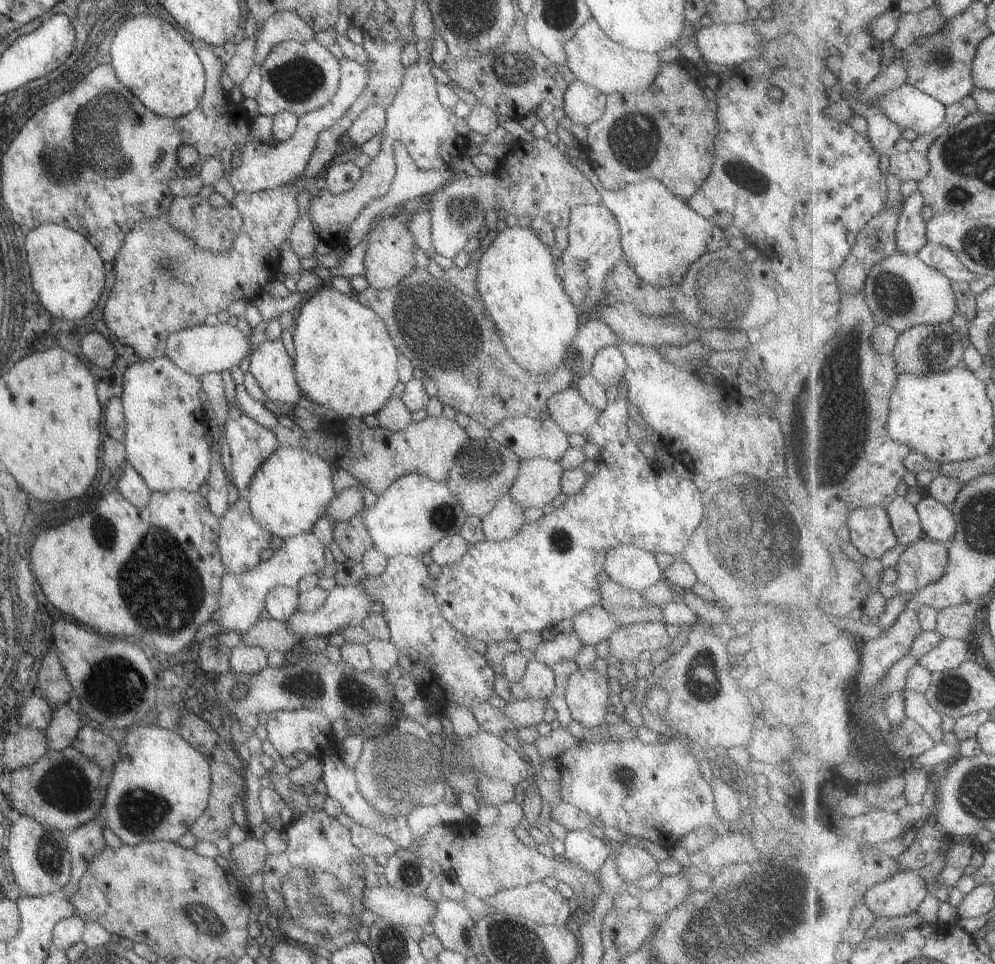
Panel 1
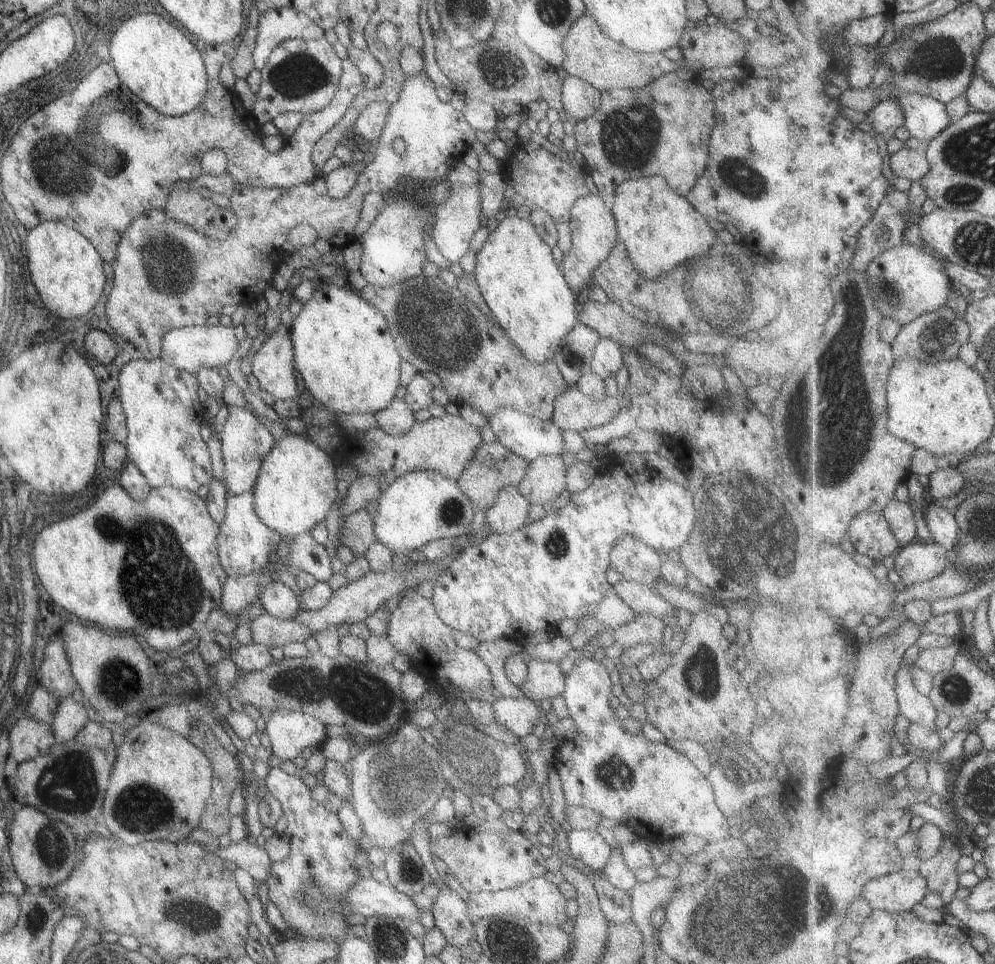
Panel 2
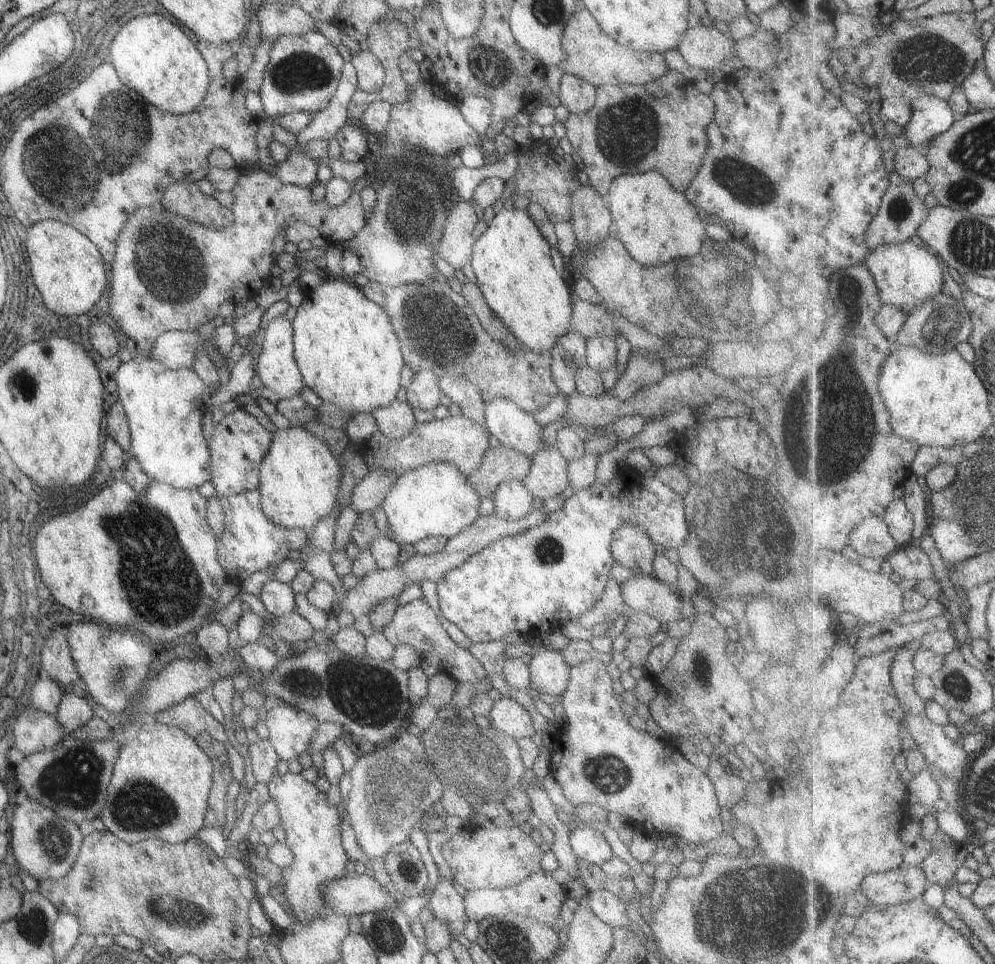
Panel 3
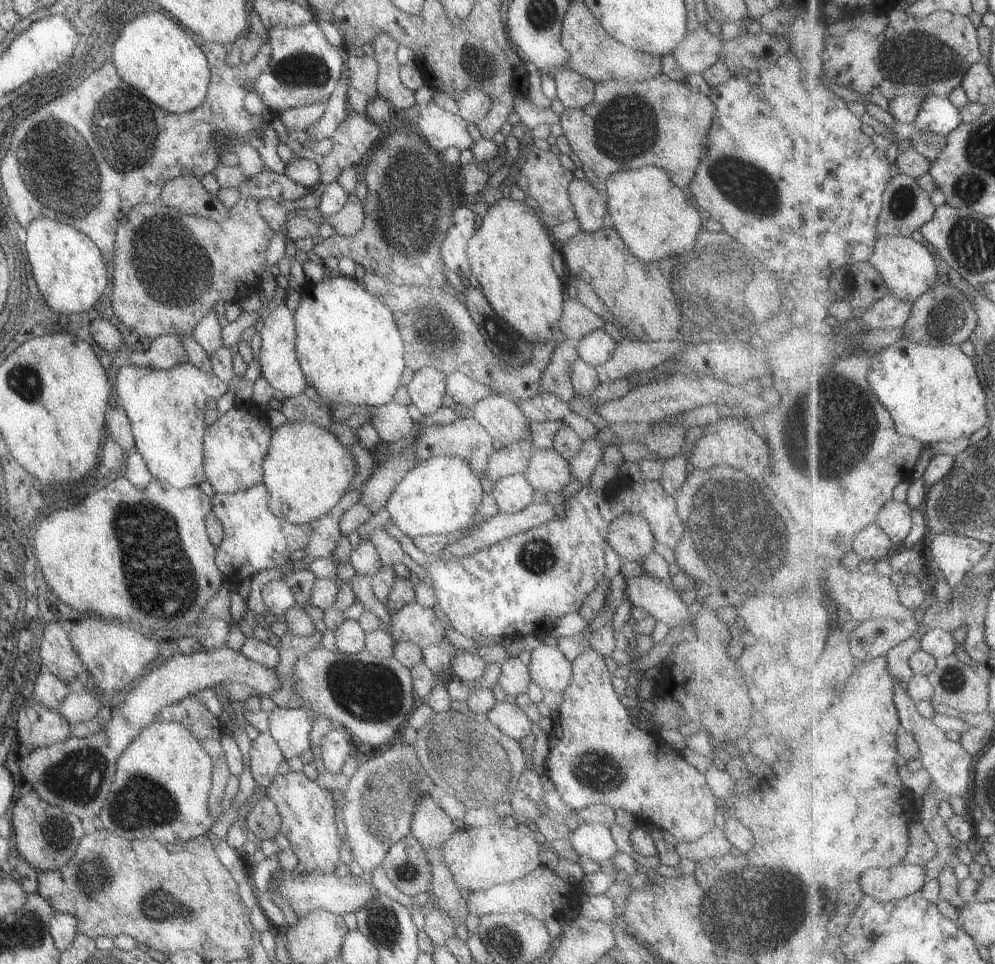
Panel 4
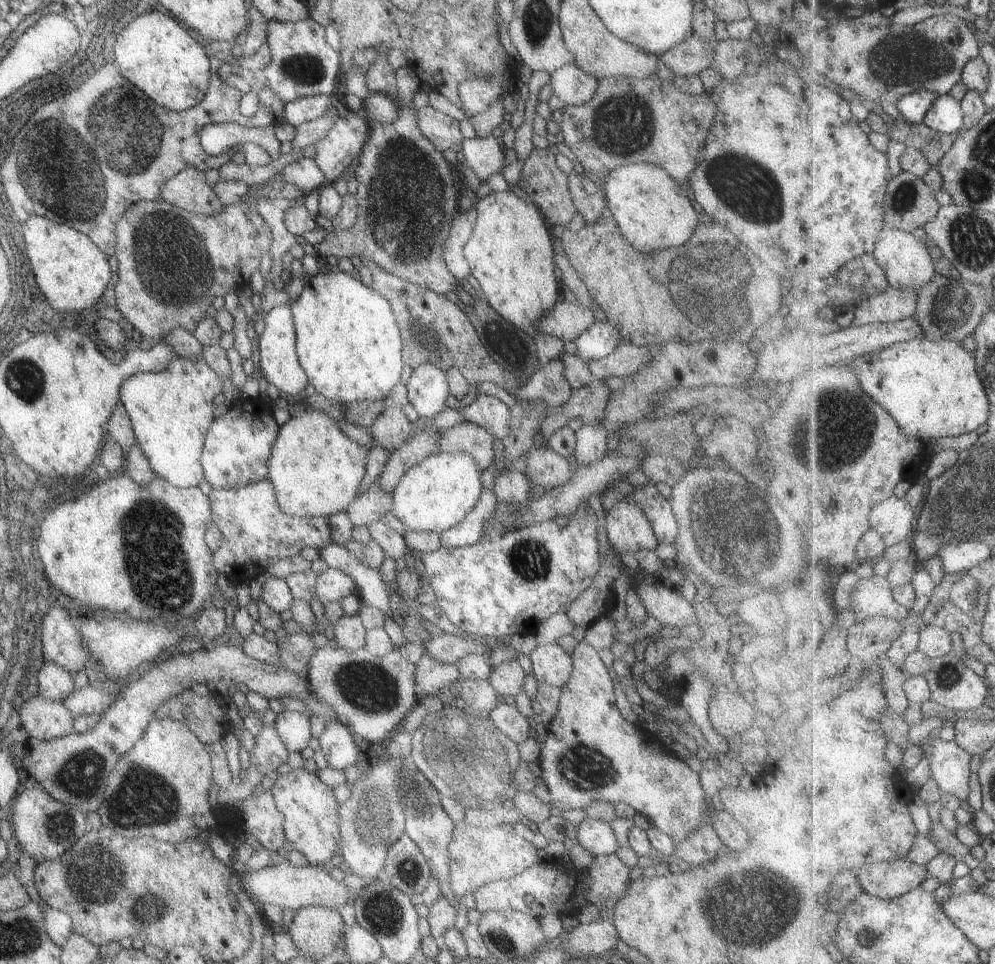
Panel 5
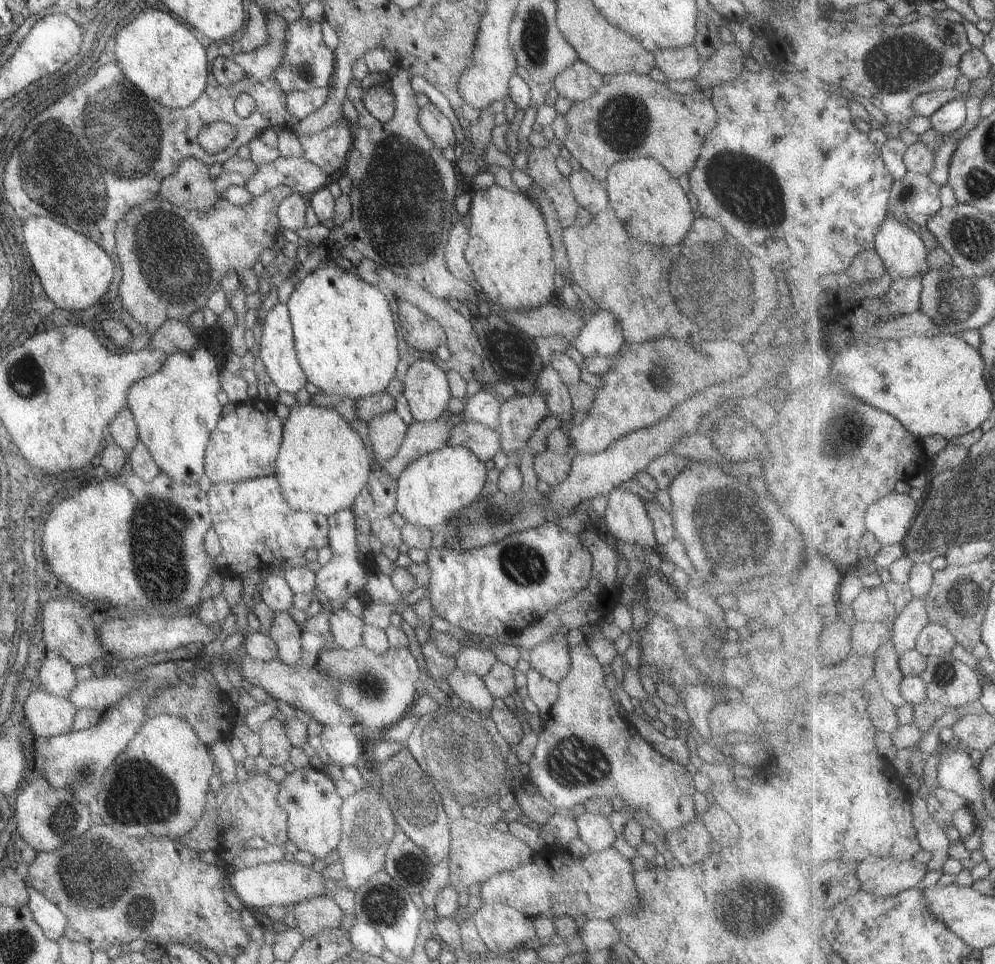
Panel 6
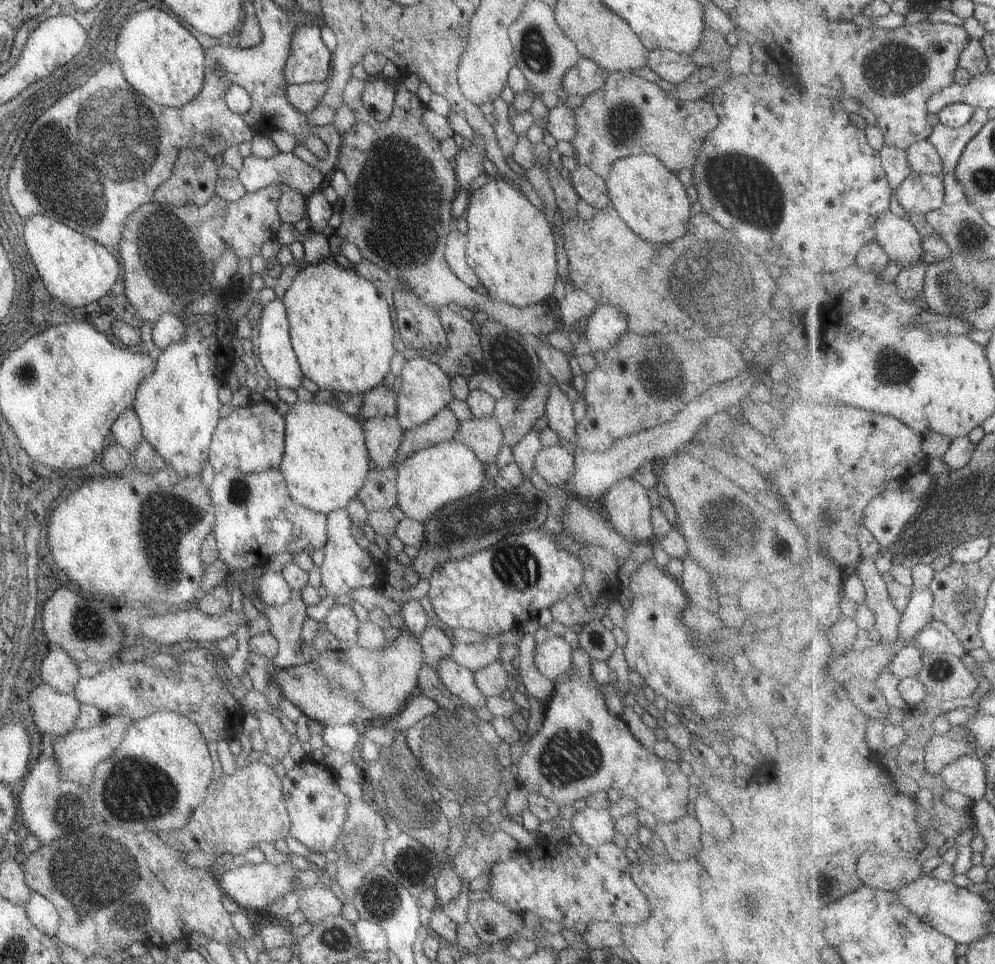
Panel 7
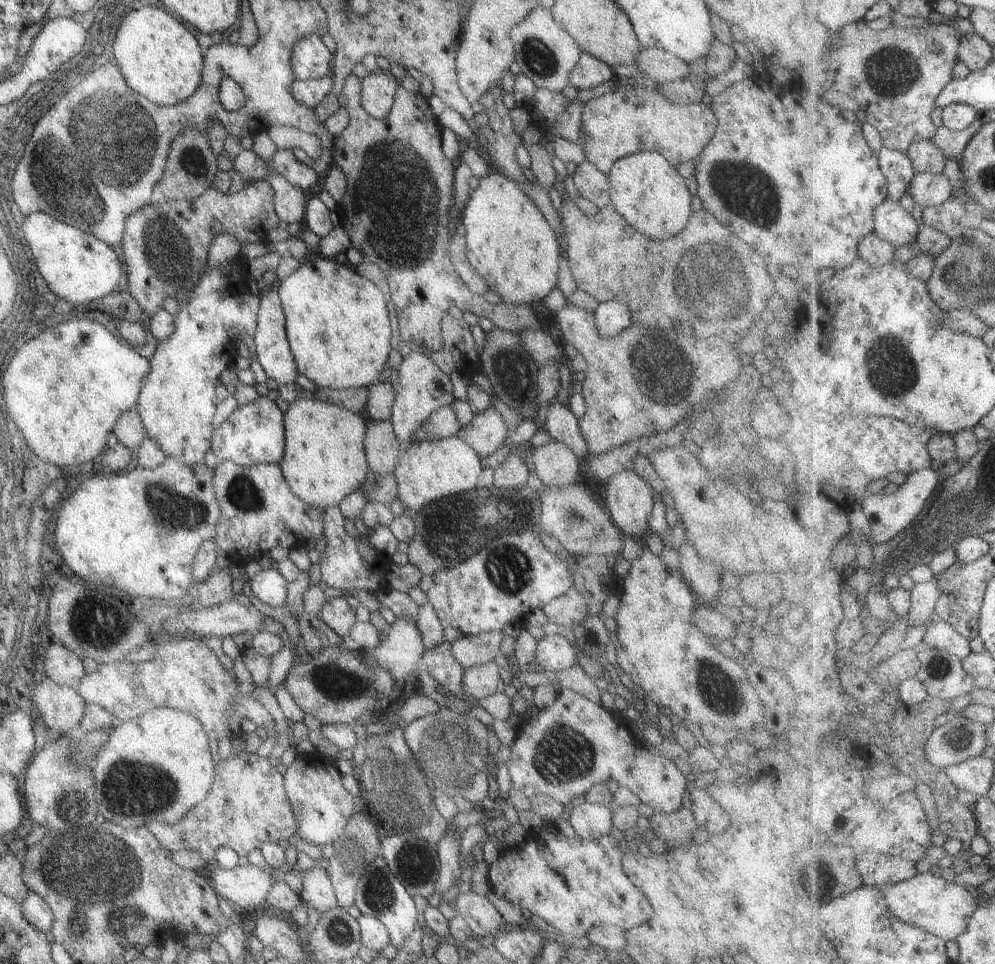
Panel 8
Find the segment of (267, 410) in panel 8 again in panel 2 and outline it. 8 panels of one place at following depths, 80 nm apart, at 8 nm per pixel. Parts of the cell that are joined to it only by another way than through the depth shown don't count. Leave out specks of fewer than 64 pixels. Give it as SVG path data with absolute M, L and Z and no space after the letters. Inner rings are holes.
M226 405L227 417L223 422L219 436L220 453L223 461L223 478L218 480L228 494L239 495L250 492L257 478L257 471L265 455L273 448L275 439L264 424L249 411L241 407Z

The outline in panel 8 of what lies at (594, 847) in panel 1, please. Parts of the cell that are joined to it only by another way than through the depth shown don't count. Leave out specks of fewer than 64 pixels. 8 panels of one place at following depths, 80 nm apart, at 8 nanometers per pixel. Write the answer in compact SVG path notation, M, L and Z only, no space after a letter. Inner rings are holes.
M584 801L564 814L565 819L573 828L575 834L585 840L595 840L609 835L611 806L591 804Z

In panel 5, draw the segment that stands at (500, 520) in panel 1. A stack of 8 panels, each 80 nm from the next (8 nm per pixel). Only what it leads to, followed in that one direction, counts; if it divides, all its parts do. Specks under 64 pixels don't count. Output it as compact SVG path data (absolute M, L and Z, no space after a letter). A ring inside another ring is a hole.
M508 471L494 478L492 493L497 503L515 505L528 502L531 486L524 473Z

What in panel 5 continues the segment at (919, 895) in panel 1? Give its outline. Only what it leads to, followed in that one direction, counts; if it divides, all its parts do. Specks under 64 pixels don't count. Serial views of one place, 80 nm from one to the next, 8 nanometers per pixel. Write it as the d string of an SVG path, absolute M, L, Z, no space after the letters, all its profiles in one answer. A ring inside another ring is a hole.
M903 858L865 865L863 876L859 880L863 892L887 900L919 888L930 876L927 866Z

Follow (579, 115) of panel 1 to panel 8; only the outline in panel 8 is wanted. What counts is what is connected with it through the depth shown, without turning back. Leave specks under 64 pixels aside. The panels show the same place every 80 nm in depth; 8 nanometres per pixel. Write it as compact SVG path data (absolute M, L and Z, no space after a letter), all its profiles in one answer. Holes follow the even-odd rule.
M582 53L568 74L567 88L570 93L586 88L589 90L610 79L613 79L610 67L590 54Z

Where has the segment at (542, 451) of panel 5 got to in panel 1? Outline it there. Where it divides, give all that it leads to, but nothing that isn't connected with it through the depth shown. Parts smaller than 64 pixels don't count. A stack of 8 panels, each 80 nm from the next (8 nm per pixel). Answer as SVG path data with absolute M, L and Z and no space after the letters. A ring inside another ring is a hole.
M533 457L520 459L509 496L513 503L525 508L542 508L560 492L561 464L558 461Z

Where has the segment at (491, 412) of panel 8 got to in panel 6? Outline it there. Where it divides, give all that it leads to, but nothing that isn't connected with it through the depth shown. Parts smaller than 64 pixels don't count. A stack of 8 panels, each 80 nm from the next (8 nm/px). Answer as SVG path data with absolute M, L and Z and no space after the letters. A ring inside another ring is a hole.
M473 421L453 424L446 438L446 444L466 448L479 462L486 465L490 464L497 448L500 448L498 432Z

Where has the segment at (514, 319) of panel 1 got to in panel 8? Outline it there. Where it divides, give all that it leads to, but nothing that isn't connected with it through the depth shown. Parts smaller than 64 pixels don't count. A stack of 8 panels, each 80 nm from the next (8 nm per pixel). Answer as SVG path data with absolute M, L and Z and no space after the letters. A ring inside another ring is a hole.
M492 167L467 197L459 214L464 226L466 259L501 301L528 305L541 301L556 286L559 247L537 207L513 179Z

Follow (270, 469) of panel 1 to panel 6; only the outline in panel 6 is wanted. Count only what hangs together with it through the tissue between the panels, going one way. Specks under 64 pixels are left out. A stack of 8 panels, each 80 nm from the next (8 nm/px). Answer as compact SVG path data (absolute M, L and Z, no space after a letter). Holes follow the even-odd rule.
M294 404L282 424L281 440L274 460L274 475L280 493L294 511L311 511L323 516L349 509L370 473L369 455L363 442L333 409Z

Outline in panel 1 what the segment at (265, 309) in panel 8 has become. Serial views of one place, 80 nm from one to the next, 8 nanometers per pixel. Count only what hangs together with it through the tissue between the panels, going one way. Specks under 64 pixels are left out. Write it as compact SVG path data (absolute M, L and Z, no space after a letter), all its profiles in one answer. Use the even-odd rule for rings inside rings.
M265 339L258 344L249 357L248 371L267 400L296 407L302 394L294 377L292 360L280 339Z

